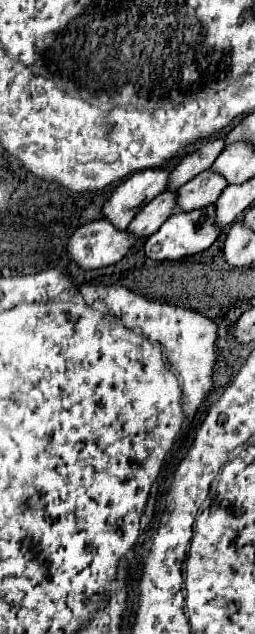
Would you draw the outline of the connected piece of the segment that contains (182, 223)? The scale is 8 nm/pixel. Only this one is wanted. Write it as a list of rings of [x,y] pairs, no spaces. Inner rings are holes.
[[[215,204],[205,206],[205,210],[191,210],[191,212],[177,212],[171,214],[169,220],[147,238],[145,254],[153,260],[179,260],[183,256],[191,256],[197,252],[207,250],[223,230],[215,226]]]

